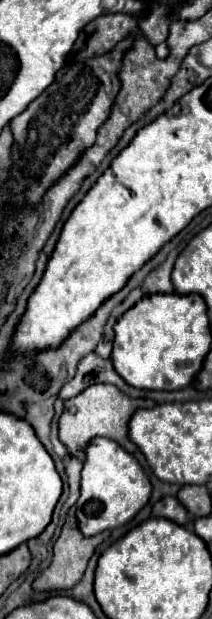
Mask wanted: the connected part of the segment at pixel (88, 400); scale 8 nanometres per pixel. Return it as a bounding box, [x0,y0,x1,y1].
[58,384,144,460]

